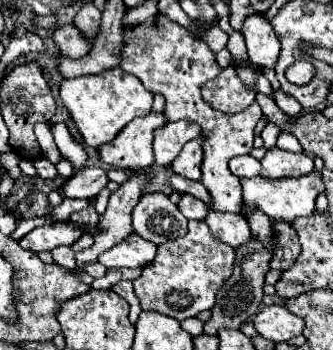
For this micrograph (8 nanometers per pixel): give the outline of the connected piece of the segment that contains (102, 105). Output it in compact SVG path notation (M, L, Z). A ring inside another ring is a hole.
M119 67L107 69L99 75L63 79L59 93L65 109L69 111L73 123L77 125L85 145L99 147L115 139L115 135L135 117L143 117L151 111L153 95L143 87L143 83L129 73L123 73Z

